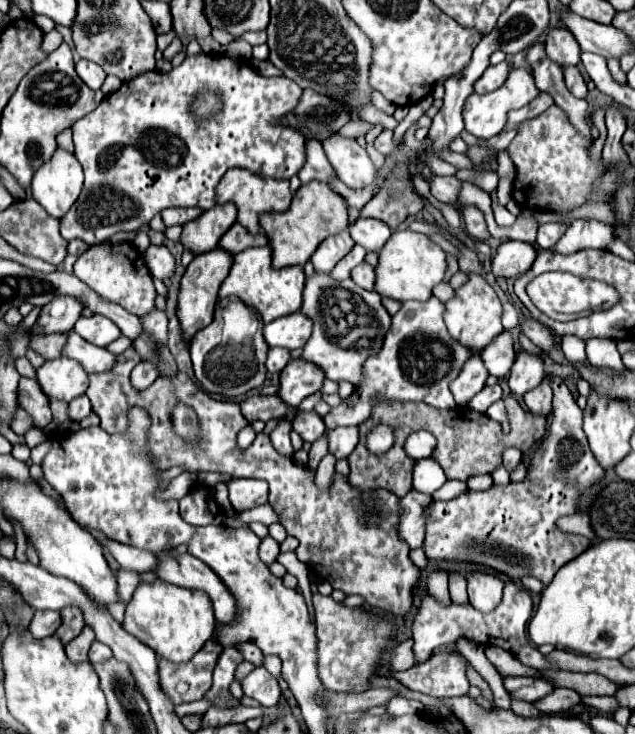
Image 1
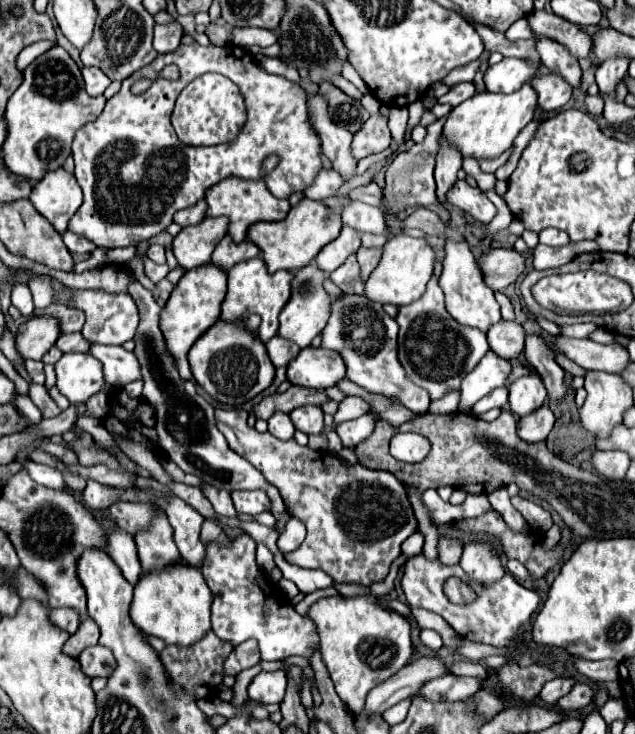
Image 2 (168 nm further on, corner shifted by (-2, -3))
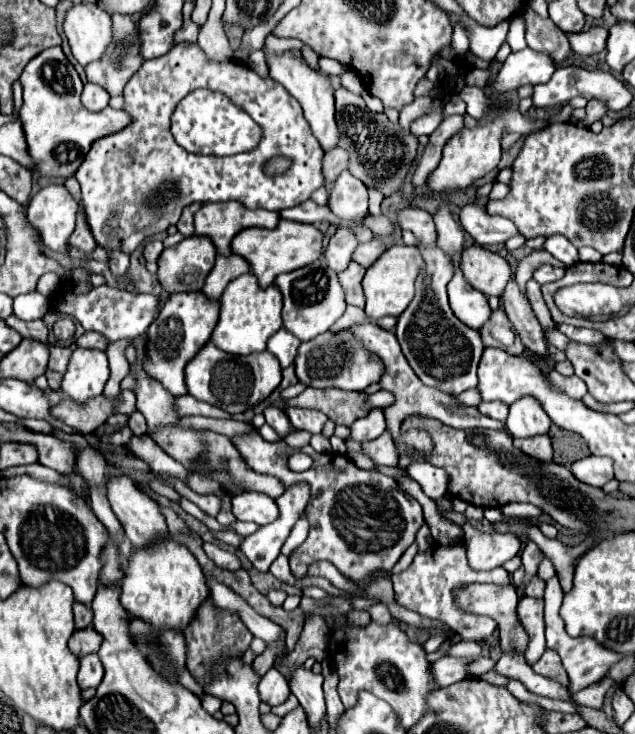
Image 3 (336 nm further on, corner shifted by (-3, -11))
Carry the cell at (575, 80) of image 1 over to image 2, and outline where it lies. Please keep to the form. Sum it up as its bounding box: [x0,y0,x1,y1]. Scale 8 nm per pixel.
[535,36,581,88]

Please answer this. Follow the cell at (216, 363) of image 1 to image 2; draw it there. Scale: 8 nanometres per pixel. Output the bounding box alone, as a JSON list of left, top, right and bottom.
[189,320,275,406]

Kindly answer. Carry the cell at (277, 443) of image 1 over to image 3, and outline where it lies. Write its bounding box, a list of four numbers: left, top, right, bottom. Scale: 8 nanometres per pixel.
[264,406,294,438]

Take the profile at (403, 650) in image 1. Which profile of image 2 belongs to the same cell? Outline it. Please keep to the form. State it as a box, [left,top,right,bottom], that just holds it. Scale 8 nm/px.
[421,630,443,652]

